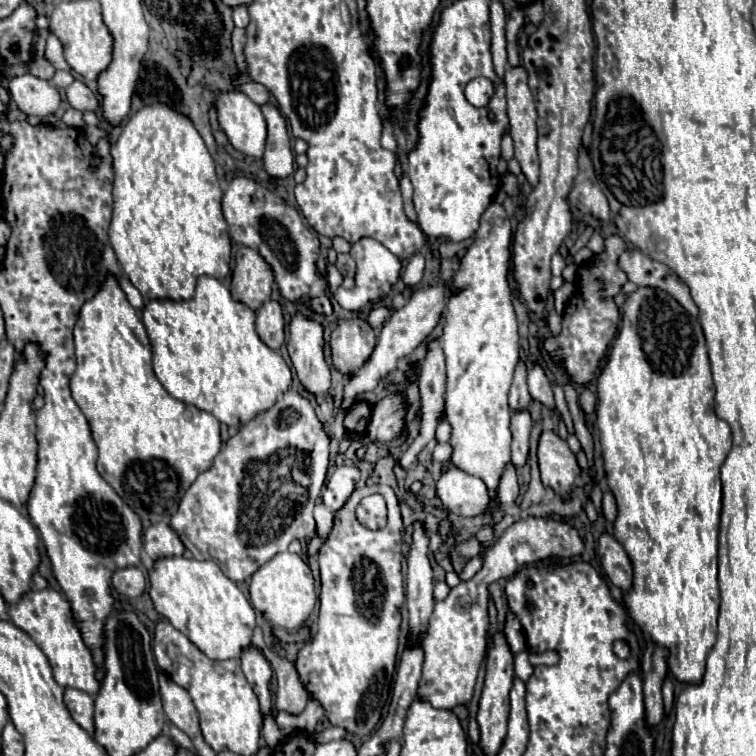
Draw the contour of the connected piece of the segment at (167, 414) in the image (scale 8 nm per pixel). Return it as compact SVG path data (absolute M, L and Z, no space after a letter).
M106 276L94 298L84 302L74 326L74 342L78 366L70 378L70 390L74 402L84 412L98 446L100 476L140 516L142 524L168 522L168 518L178 510L180 496L200 472L212 466L214 456L220 452L220 422L214 414L172 398L156 380L146 328L118 286L116 276Z

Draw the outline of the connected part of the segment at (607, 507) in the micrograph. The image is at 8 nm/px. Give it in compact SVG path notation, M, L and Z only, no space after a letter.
M604 492L604 496L602 496L602 514L610 522L616 520L616 502L614 502L614 496L610 492Z

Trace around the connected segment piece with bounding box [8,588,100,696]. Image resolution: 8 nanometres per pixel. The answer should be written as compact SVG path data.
M54 588L30 590L16 604L8 606L8 616L18 628L22 628L40 646L40 650L46 654L52 666L56 682L62 688L78 688L92 696L98 694L100 682L96 680L96 666L92 662L92 652L82 642L70 604L60 592L56 592Z

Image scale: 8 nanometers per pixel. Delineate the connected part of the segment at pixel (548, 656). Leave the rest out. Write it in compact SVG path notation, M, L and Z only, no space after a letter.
M548 650L542 654L529 654L529 661L533 665L533 667L539 665L554 665L557 664L559 661L558 654L553 650Z

